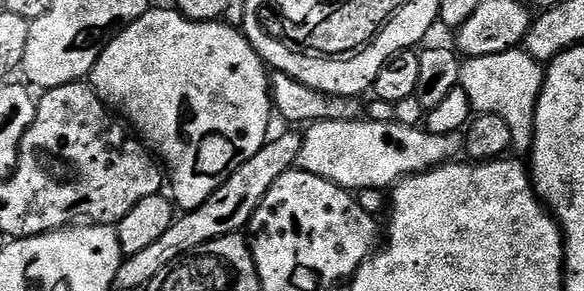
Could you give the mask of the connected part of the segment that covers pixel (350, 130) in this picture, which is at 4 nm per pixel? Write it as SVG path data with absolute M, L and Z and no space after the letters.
M370 120L314 122L306 130L309 131L304 131L301 139L297 166L315 176L323 176L323 180L331 180L337 186L350 192L373 190L376 186L392 187L411 174L423 174L426 170L432 170L434 166L443 166L454 161L465 149L464 133L431 134L428 129L420 125L405 126L396 120L392 122L372 122Z

